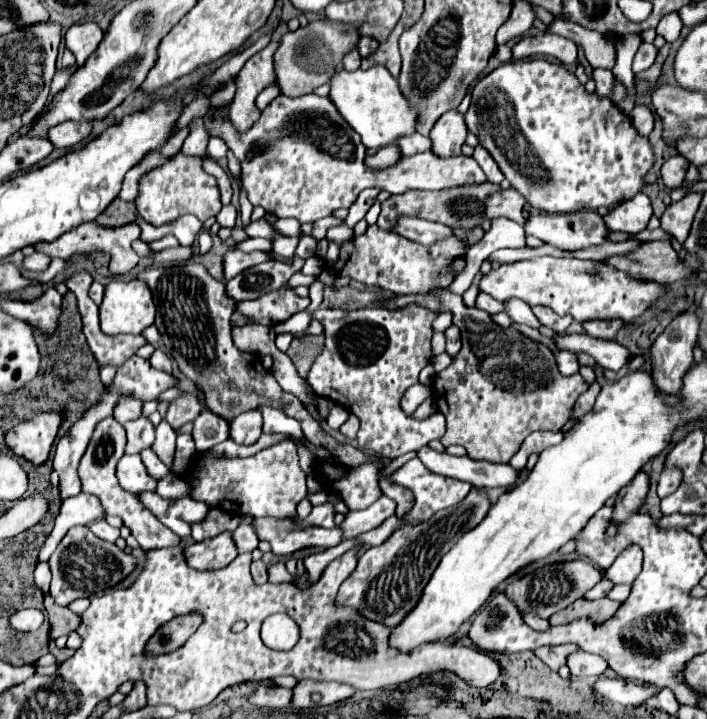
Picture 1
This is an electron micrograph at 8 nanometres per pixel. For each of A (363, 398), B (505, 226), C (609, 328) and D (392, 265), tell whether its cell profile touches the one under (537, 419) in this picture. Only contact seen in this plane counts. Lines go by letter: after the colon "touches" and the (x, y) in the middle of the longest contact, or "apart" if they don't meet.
A: touches (410, 304)
B: touches (453, 293)
C: apart
D: touches (412, 294)

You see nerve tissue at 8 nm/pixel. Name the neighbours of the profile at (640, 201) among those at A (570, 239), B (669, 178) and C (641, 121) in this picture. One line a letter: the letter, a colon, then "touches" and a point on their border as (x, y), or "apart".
A: touches (605, 224)
B: apart
C: apart

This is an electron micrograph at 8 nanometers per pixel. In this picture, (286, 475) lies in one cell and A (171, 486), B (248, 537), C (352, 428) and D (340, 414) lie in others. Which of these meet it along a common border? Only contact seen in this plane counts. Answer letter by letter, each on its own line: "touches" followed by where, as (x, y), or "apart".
A: touches (189, 484)
B: touches (248, 515)
C: apart
D: apart

